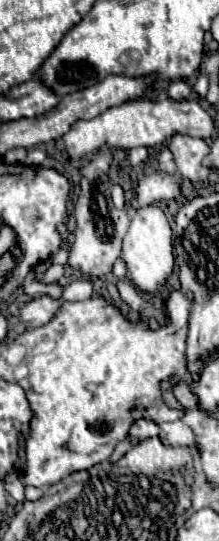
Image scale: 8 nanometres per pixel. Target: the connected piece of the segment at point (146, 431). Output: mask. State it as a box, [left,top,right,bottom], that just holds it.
[130,418,160,442]

